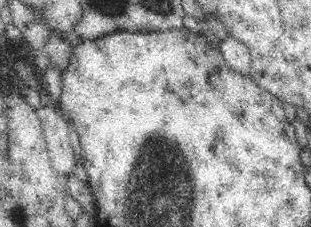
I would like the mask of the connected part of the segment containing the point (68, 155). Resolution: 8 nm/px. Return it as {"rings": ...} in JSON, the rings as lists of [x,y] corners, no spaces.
{"rings":[[[52,106],[40,107],[36,112],[44,130],[52,167],[61,176],[71,176],[80,158],[77,145],[71,141],[67,117],[62,110]]]}

